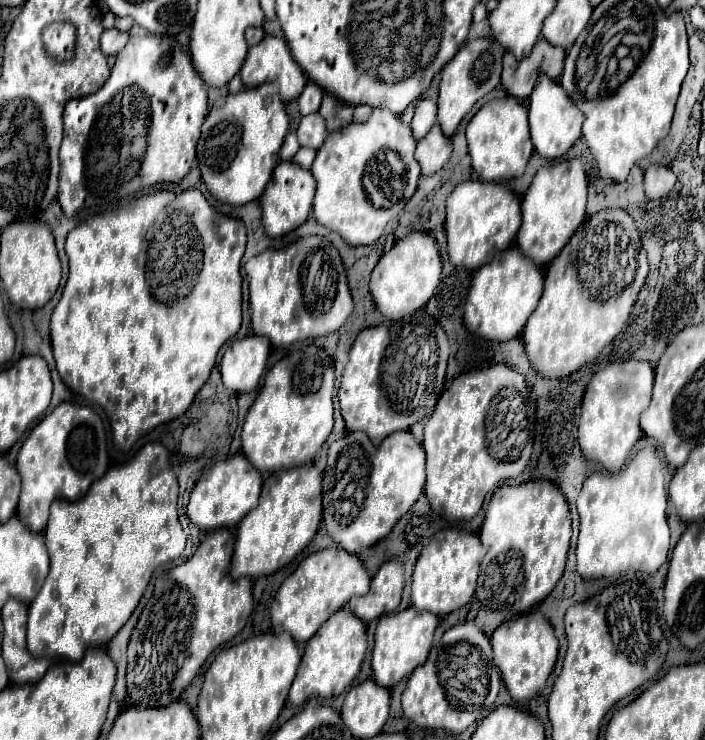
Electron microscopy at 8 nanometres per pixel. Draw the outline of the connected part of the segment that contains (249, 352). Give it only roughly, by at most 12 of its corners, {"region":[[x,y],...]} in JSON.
{"region":[[232,342],[222,356],[222,382],[234,392],[258,388],[270,342]]}

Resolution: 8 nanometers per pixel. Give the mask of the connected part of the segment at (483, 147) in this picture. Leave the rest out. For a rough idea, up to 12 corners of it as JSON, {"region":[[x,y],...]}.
{"region":[[490,100],[468,122],[484,182],[520,176],[534,150],[528,110]]}

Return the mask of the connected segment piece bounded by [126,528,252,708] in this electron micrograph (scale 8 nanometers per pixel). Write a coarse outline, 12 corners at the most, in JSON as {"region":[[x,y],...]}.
{"region":[[210,532],[168,570],[128,644],[128,696],[160,708],[252,614]]}

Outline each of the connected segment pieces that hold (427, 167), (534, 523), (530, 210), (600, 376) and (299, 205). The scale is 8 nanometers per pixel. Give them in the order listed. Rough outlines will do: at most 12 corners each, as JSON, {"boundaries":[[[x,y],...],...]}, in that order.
{"boundaries":[[[434,124],[418,140],[416,160],[422,176],[444,168],[452,140]],[[552,482],[496,488],[476,598],[512,614],[562,578],[572,524]],[[578,158],[536,172],[522,200],[518,248],[538,266],[586,216]],[[614,362],[582,400],[578,444],[618,472],[642,436],[652,366]],[[280,162],[260,196],[270,238],[304,224],[316,182]]]}

